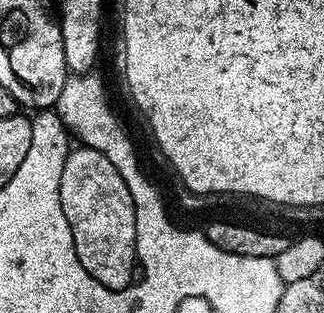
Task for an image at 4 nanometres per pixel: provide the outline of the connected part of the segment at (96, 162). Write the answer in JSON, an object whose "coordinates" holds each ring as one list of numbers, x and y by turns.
{"coordinates":[[73,147,62,166,60,197,62,214,66,214,66,222,70,222,78,262,82,262,86,274,110,290,126,288,133,283,132,271,138,268,136,207,132,189,126,186,114,162,93,148]]}

